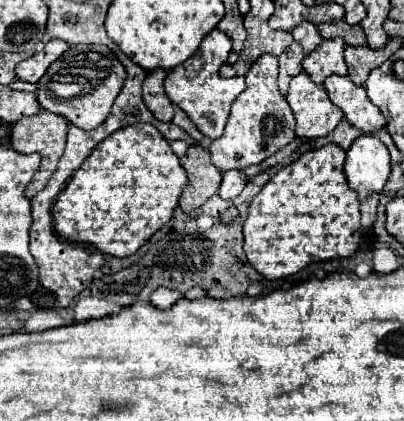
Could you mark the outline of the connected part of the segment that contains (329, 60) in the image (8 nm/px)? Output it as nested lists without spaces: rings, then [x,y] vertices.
[[[323,39],[315,51],[305,55],[303,59],[305,73],[317,85],[323,85],[323,81],[329,75],[347,75],[347,65],[343,61],[343,49],[345,49],[345,41]]]

